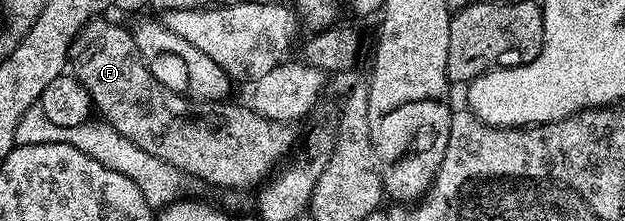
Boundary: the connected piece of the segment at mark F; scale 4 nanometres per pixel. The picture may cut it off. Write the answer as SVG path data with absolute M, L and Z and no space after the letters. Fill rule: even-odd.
M107 20L90 22L73 40L68 50L70 73L89 92L92 107L97 111L98 117L117 128L117 132L125 136L125 140L133 140L137 148L149 152L149 156L157 156L157 160L173 164L173 168L192 179L200 178L211 186L223 186L224 191L229 191L258 187L292 153L290 150L294 146L296 149L296 127L290 122L273 122L255 113L254 109L242 110L241 107L234 106L231 100L197 102L190 96L182 93L179 95L179 92L165 88L165 84L161 84L153 76L153 72L149 72L149 68L139 57L132 31L115 22L103 21Z

